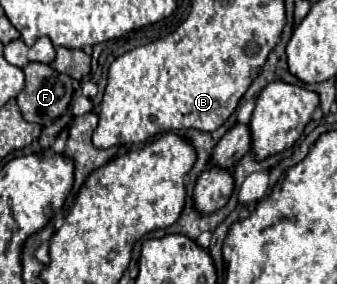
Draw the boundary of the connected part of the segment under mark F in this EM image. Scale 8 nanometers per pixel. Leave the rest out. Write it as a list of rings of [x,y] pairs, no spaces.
[[[28,63],[24,75],[26,87],[16,101],[26,121],[44,127],[66,113],[74,95],[74,83],[68,75],[56,73],[46,63]]]

